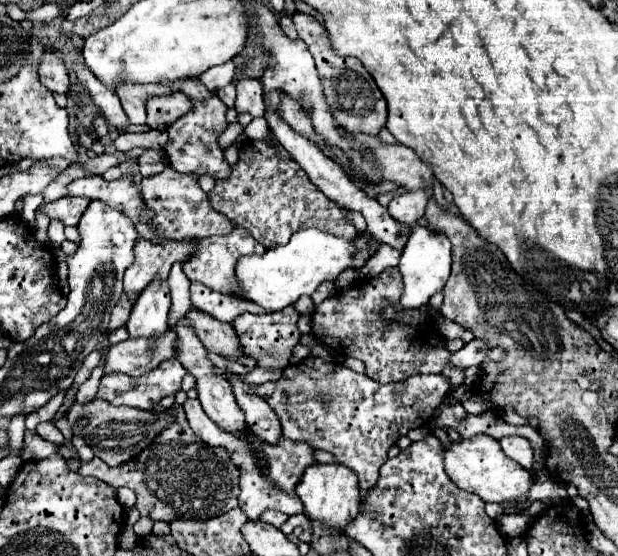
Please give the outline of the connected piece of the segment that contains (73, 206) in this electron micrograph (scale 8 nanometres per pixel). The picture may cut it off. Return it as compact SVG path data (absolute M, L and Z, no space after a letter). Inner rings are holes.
M59 198L55 202L47 202L41 204L39 210L43 214L47 214L51 220L61 220L67 226L77 226L79 218L83 216L83 212L87 210L89 200L87 198Z

